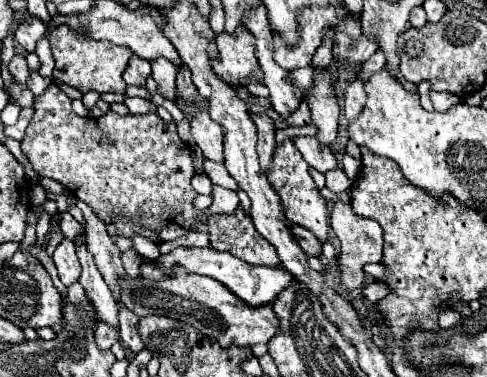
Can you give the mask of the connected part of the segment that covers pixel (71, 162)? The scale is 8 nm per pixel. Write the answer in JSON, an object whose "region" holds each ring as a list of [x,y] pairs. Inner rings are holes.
{"region":[[[51,83],[41,95],[35,97],[33,103],[33,119],[27,127],[27,135],[21,141],[21,149],[31,161],[33,169],[41,177],[49,177],[65,185],[69,191],[75,193],[77,199],[83,199],[87,205],[91,205],[99,219],[105,221],[107,233],[111,237],[133,237],[143,235],[151,239],[153,243],[163,243],[177,239],[185,235],[187,231],[207,233],[209,243],[217,251],[231,251],[235,257],[253,263],[253,265],[271,265],[279,267],[281,259],[277,257],[277,251],[271,243],[267,243],[253,227],[251,219],[245,215],[241,205],[231,215],[213,215],[205,222],[199,222],[202,211],[193,207],[193,201],[197,197],[197,191],[191,187],[191,177],[195,175],[193,159],[189,147],[179,139],[177,127],[173,123],[165,123],[159,115],[117,115],[109,111],[107,115],[93,119],[93,117],[79,117],[71,109],[71,99],[55,85]]]}

